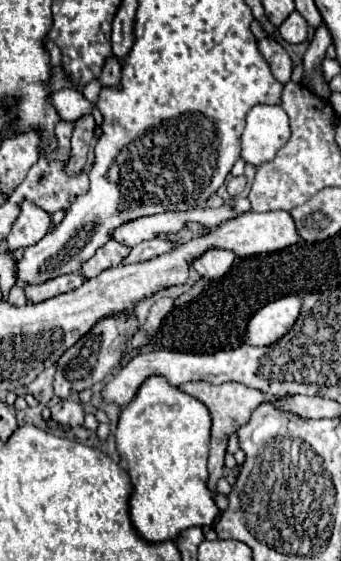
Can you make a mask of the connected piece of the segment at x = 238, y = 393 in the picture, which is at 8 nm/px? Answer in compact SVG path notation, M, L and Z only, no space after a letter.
M186 382L182 384L182 390L194 398L198 398L200 402L204 402L212 414L212 442L210 442L210 458L208 458L208 482L206 486L216 492L216 484L222 478L222 468L224 468L224 454L226 454L226 444L228 444L228 436L234 434L240 426L244 426L250 420L252 410L266 400L266 394L256 390L256 388L248 388L244 384L234 384L234 382L226 382L226 384L210 384L210 382Z

